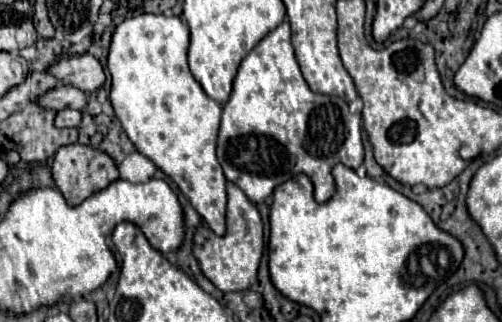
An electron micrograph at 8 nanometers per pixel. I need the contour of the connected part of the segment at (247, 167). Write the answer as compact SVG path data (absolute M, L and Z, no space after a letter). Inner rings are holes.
M288 20L266 34L242 60L234 78L232 96L222 110L218 160L226 178L238 184L254 204L264 202L274 192L280 184L280 172L308 172L314 182L316 200L326 202L336 190L330 174L334 164L342 162L350 168L362 164L360 114L350 114L346 100L316 94L308 88L290 44Z

